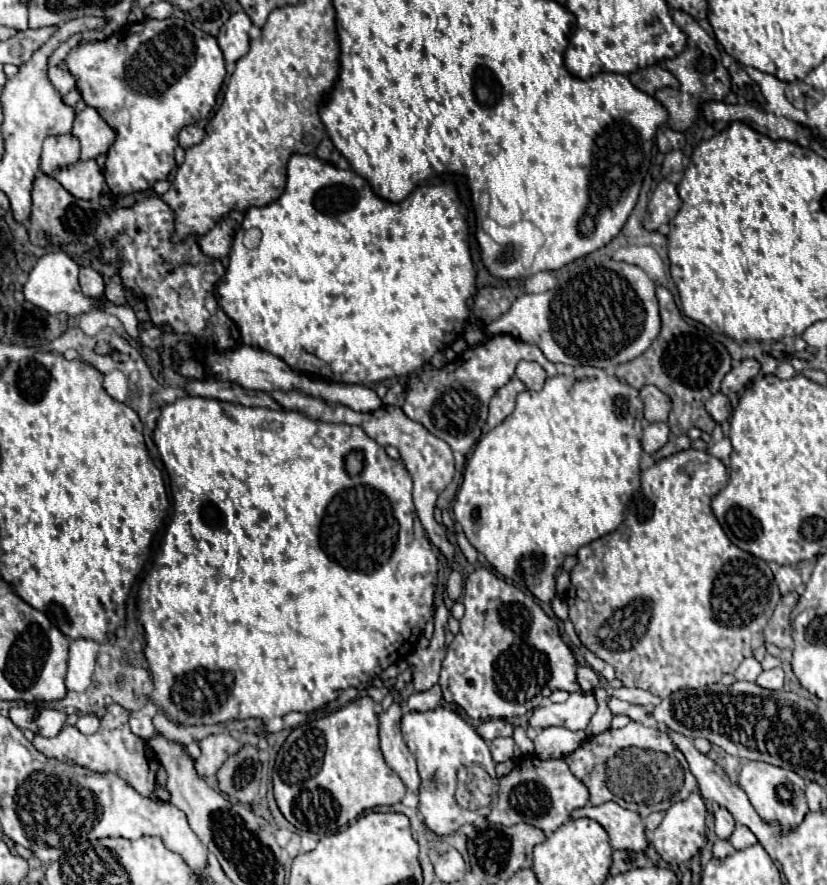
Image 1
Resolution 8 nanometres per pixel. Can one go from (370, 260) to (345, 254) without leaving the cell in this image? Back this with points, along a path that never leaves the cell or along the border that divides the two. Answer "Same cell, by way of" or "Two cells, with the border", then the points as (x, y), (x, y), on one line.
Same cell, by way of (360, 251)

